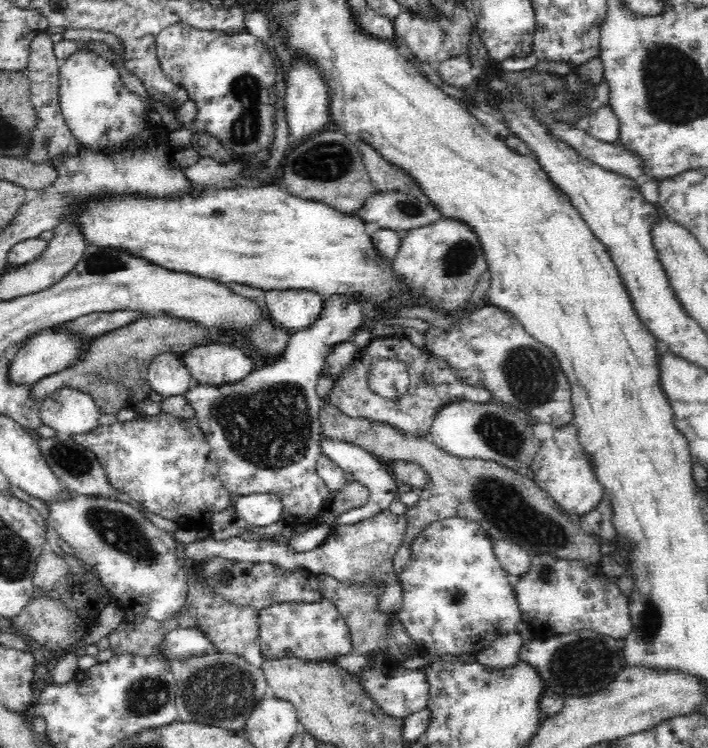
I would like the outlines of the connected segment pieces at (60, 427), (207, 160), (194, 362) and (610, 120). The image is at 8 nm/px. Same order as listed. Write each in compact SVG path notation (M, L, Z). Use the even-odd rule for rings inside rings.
M60 388L42 401L42 422L60 433L89 432L102 413L93 396L78 388Z
M200 156L199 160L192 166L185 168L185 175L194 182L214 185L218 181L226 180L238 172L238 163L219 163L210 156Z
M226 343L198 347L184 355L186 366L198 384L224 386L240 383L256 370L250 356Z
M595 105L582 124L585 131L596 140L613 143L619 139L618 118L609 105Z

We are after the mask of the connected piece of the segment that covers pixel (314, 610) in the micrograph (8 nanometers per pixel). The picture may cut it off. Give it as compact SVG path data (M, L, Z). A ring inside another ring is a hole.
M326 599L311 603L284 603L261 609L259 648L278 656L278 652L297 652L299 656L332 657L352 652L351 636L346 621Z

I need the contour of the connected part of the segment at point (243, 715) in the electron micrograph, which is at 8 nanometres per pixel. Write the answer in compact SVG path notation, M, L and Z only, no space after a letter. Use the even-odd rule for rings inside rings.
M164 640L154 644L153 652L162 655L176 679L175 703L180 722L209 724L239 732L258 700L273 692L261 667L250 664L242 653L217 651L203 658L178 657L169 652Z

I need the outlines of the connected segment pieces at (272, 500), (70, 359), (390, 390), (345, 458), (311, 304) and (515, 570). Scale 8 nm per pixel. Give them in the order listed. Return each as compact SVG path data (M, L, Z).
M256 492L232 496L232 506L251 526L270 526L283 518L284 503L276 493Z
M67 323L51 325L50 328L42 328L34 335L23 341L17 357L13 360L12 377L16 381L38 382L42 378L72 368L74 364L80 363L89 355L91 342L94 336L87 336L83 332L74 332Z
M388 359L378 361L373 368L372 387L382 396L398 396L406 392L409 374L404 363Z
M324 439L322 449L323 453L332 456L332 460L336 461L338 466L342 467L351 479L361 482L369 492L369 498L366 504L359 508L352 508L346 514L338 516L338 520L334 522L334 526L331 526L332 528L336 528L341 524L358 524L359 522L364 522L364 520L370 520L373 516L389 510L389 506L398 503L398 486L400 482L390 470L389 462L384 462L384 460L369 454L366 450L346 442L334 442Z
M274 291L265 293L262 306L278 326L294 335L317 322L325 300L312 291Z
M504 538L491 539L494 554L502 569L510 576L519 576L530 565L530 553L519 544Z

